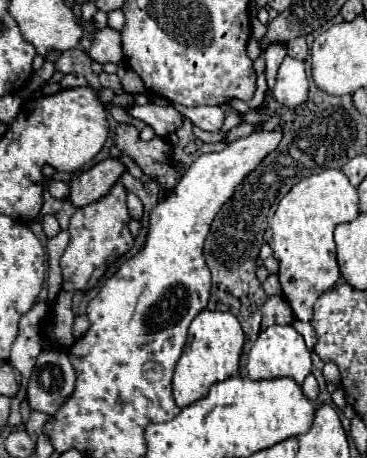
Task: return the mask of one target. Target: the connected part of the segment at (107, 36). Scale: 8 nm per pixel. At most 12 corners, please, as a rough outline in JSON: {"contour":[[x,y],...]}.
{"contour":[[102,28],[90,58],[106,64],[124,60],[120,32]]}

